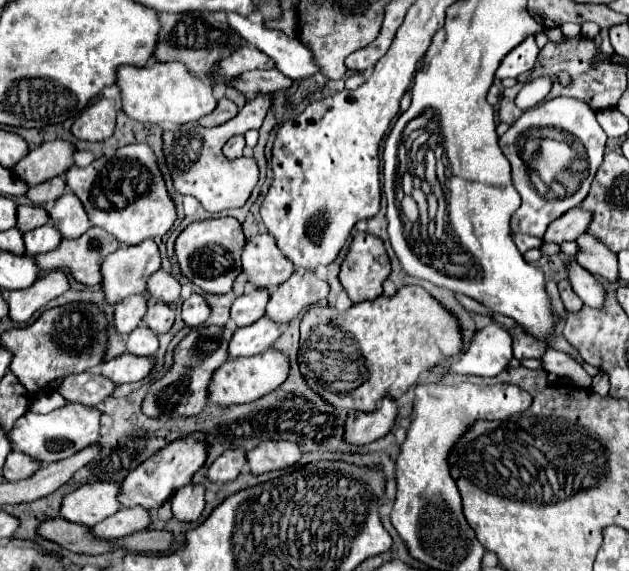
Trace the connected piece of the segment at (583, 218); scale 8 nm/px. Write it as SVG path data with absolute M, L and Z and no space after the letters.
M581 208L569 210L567 214L563 214L561 218L549 224L547 232L543 234L543 242L561 244L565 240L575 240L577 236L581 236L587 230L589 222L591 222L591 214L587 214L585 210Z

